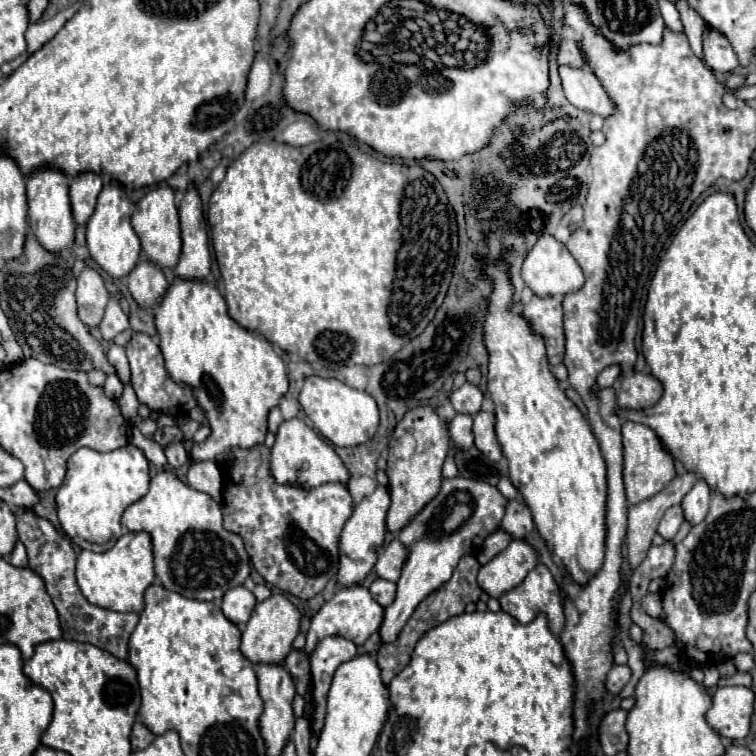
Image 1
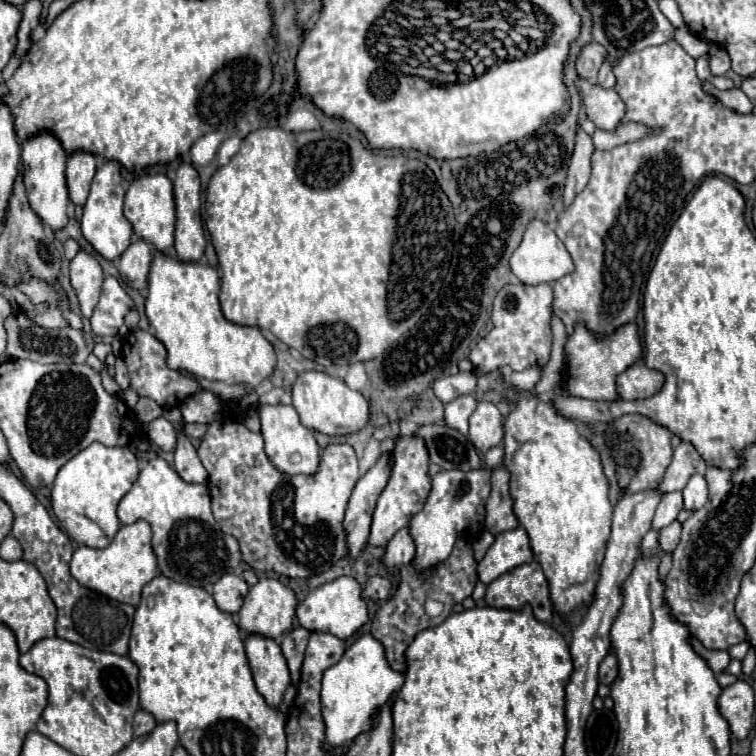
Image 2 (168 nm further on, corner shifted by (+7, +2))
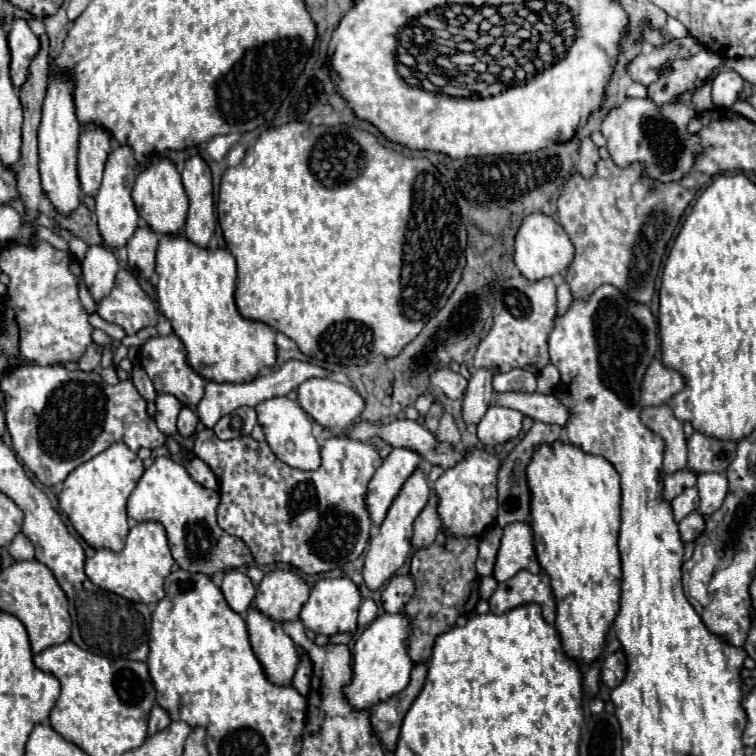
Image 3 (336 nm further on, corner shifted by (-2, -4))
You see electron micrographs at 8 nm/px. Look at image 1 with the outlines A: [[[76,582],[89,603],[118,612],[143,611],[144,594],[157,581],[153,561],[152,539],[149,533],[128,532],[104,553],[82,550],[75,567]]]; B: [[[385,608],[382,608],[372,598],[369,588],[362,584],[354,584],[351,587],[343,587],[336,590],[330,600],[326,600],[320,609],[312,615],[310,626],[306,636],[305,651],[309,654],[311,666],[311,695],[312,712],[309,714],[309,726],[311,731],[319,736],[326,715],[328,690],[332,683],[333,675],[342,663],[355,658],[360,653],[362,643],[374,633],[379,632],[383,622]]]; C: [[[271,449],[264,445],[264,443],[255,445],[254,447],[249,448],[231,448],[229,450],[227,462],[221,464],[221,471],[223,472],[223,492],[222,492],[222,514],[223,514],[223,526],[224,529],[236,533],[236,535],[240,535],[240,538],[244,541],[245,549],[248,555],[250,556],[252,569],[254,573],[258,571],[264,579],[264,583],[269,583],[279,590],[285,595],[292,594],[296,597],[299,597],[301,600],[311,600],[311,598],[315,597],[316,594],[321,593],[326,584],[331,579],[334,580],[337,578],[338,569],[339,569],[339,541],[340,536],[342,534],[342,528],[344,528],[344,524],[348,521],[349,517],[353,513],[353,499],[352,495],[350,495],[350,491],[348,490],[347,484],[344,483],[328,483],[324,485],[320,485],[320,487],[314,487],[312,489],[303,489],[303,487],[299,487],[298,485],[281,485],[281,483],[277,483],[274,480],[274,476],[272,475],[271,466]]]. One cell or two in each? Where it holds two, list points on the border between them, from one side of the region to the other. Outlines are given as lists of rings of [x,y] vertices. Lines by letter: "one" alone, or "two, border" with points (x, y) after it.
A: one
B: two, border (360, 647), (348, 638), (331, 634), (325, 636), (313, 648), (311, 654)
C: one

